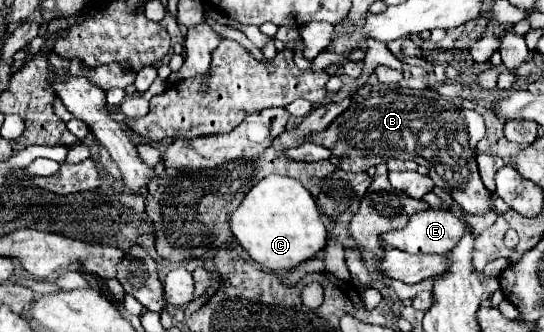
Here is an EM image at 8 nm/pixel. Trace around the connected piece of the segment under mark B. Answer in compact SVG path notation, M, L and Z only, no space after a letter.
M393 89L379 91L375 95L369 95L365 99L353 101L347 111L343 111L333 123L319 133L311 133L307 137L309 143L323 145L331 149L333 155L339 157L339 167L343 171L367 171L369 167L377 163L385 163L387 159L415 159L419 165L425 165L429 169L429 175L433 183L441 189L445 189L451 199L469 215L485 215L491 211L491 193L483 185L475 161L475 147L485 135L485 121L483 117L463 105L463 101L457 99L425 99L425 97L415 97L415 95L405 95Z

